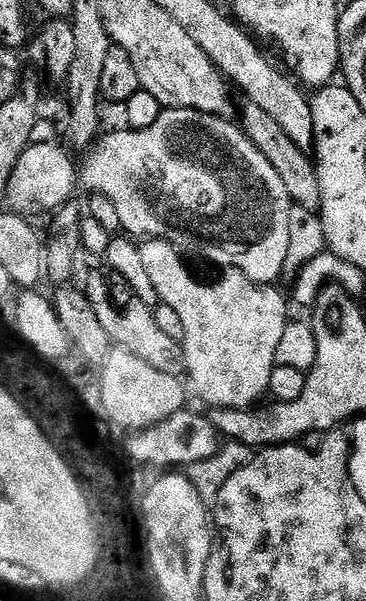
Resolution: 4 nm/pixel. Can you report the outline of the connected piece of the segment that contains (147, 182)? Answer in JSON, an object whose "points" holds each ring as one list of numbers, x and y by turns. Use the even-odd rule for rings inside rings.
{"points":[[163,109,160,119,156,119,152,127,143,129,122,127,119,133,110,133,105,137,106,134,85,154,87,157,82,165,82,185,90,189,91,194,99,193,112,199,116,212,120,214,122,229,131,238,167,241,183,255,191,253,194,257,202,256,206,261,227,265,225,267,227,270,240,272,248,280,257,281,259,285,277,282,282,277,282,268,288,259,288,215,292,202,288,191,284,191,284,183,280,180,280,175,276,175,272,163,268,163,268,159,260,155,260,151,246,138,246,134,233,120,213,117,207,113,201,113,198,109]]}

